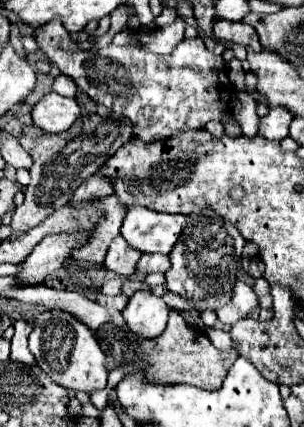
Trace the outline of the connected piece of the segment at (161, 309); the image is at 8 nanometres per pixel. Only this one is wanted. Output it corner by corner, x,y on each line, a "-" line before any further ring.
143,289
135,291
127,307
123,309
123,317
129,329
145,339
157,337
165,331
167,315
169,315
167,303
161,297
153,295
151,291
143,291

